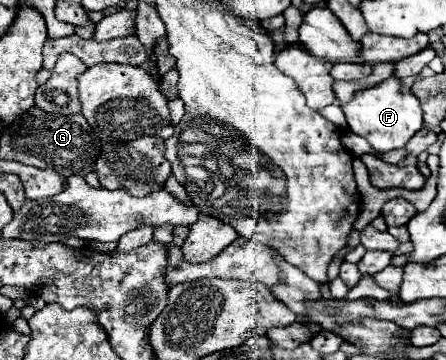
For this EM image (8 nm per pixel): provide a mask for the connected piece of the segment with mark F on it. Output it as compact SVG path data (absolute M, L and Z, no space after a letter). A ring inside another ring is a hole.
M387 78L373 88L359 90L355 98L343 106L343 112L347 116L349 128L355 134L363 136L377 152L405 148L405 144L415 136L415 132L419 132L423 124L419 100L399 78Z

